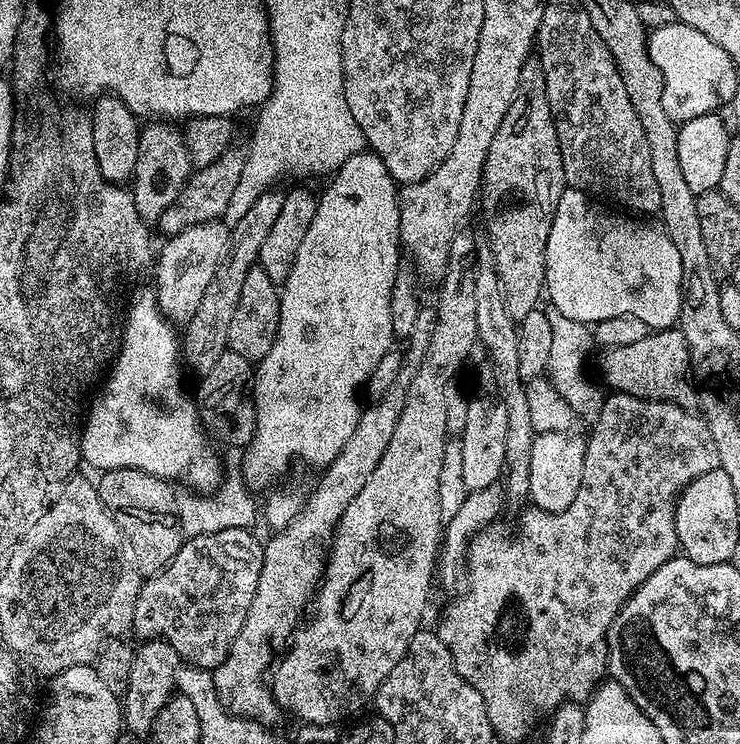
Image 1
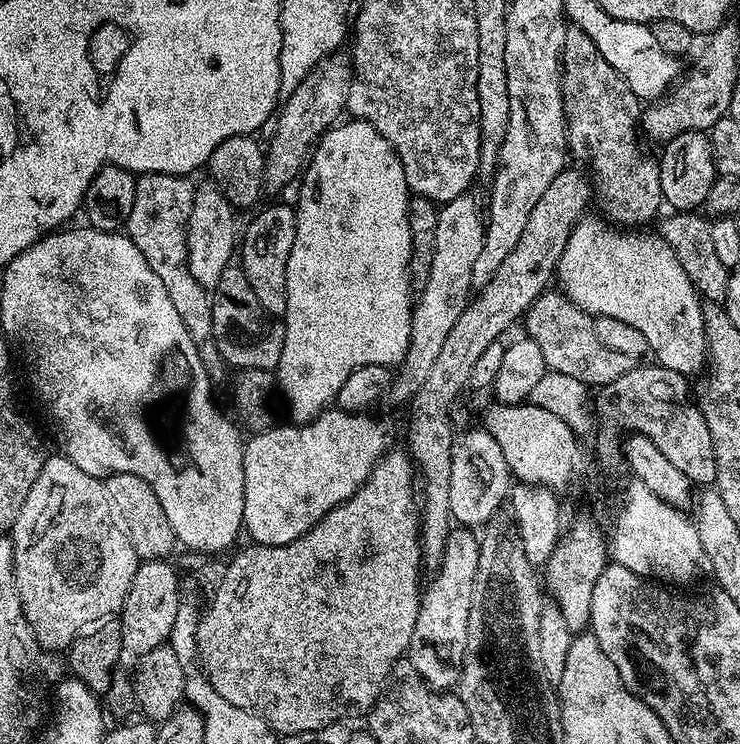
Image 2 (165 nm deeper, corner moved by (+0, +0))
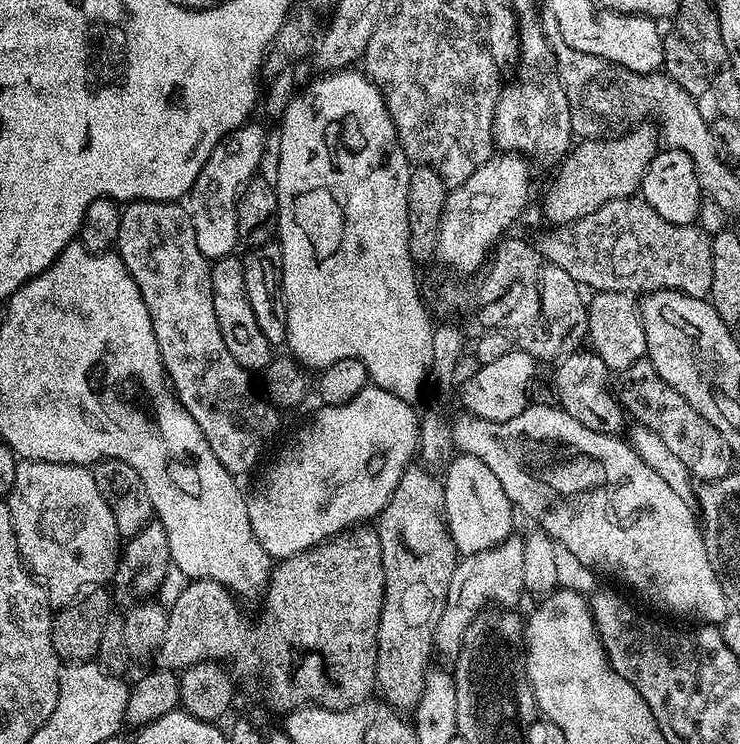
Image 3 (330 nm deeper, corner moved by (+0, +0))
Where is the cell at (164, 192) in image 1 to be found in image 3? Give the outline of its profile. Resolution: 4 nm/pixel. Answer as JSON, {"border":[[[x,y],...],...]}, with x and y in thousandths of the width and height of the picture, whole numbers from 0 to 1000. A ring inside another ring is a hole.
{"border":[[[180,269],[169,273],[162,286],[159,320],[157,321],[154,333],[176,368],[176,374],[181,376],[186,384],[186,390],[192,395],[192,406],[197,409],[203,433],[208,438],[208,454],[214,454],[214,470],[219,476],[222,497],[227,501],[227,515],[232,526],[238,530],[238,538],[249,547],[251,556],[257,556],[257,562],[262,562],[262,567],[268,567],[268,578],[273,578],[278,594],[284,594],[284,605],[289,605],[295,621],[300,621],[300,626],[305,626],[305,632],[312,634],[315,640],[320,642],[328,641],[328,634],[338,633],[350,621],[351,612],[355,610],[357,601],[362,597],[362,590],[372,583],[378,565],[373,560],[376,558],[374,550],[350,526],[346,528],[341,523],[342,507],[331,495],[322,492],[322,487],[316,487],[311,470],[305,470],[305,460],[300,460],[300,444],[295,444],[295,427],[289,427],[286,362],[282,349],[273,341],[273,336],[268,336],[268,325],[262,320],[262,304],[254,292],[253,278],[247,273],[230,269]]]}

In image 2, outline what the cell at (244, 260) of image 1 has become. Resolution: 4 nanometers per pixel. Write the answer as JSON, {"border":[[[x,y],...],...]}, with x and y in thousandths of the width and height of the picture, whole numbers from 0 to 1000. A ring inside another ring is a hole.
{"border":[[[455,67],[427,89],[397,122],[382,130],[366,168],[368,190],[359,194],[357,207],[358,259],[381,257],[384,247],[395,241],[399,243],[409,233],[428,188],[466,155],[474,109],[476,82],[472,71]]]}

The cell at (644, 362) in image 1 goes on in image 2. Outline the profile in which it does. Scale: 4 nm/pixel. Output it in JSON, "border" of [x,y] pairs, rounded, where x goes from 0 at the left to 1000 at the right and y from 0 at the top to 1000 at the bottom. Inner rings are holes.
{"border":[[[736,390],[711,421],[714,430],[712,456],[727,460],[732,469],[736,496],[742,500],[765,503],[781,508],[793,519],[815,519],[841,508],[841,503],[857,493],[857,487],[846,476],[835,476],[814,465],[808,448],[803,444],[803,429],[780,411],[761,391]]]}

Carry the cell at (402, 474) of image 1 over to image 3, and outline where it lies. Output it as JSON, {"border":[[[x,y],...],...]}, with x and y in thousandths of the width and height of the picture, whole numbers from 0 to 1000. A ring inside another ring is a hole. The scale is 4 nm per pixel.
{"border":[[[497,707],[472,710],[412,742],[382,749],[369,762],[354,802],[357,819],[346,839],[324,824],[320,802],[307,790],[288,780],[259,780],[241,798],[241,809],[227,819],[224,852],[208,887],[215,897],[234,901],[247,901],[274,887],[301,890],[323,918],[326,914],[347,925],[353,938],[377,960],[412,949],[458,957],[481,954],[508,925],[511,836],[518,808],[519,766],[511,718]]]}

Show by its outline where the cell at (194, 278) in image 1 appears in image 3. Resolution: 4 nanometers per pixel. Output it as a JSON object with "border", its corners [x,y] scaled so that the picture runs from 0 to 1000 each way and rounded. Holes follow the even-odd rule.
{"border":[[[336,164],[328,167],[326,172],[318,172],[311,180],[305,180],[305,185],[300,185],[300,191],[295,191],[295,196],[289,196],[284,212],[278,212],[278,223],[273,223],[268,239],[262,239],[262,250],[251,265],[251,278],[257,298],[262,304],[262,320],[268,325],[268,336],[273,336],[273,341],[282,352],[297,349],[301,344],[315,343],[320,337],[319,273],[331,247],[336,247],[350,233],[346,230],[351,226],[351,214],[355,210],[357,177],[345,164]]]}

